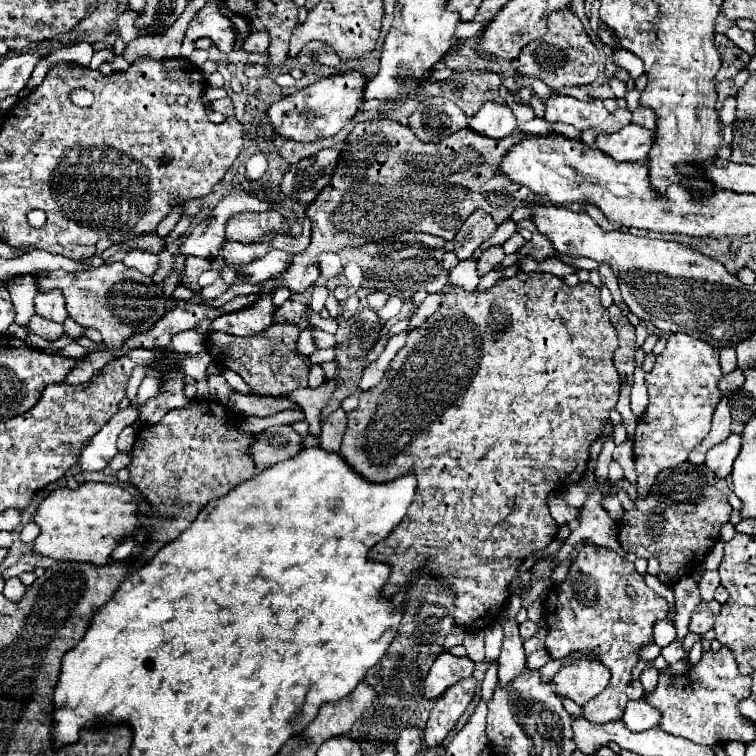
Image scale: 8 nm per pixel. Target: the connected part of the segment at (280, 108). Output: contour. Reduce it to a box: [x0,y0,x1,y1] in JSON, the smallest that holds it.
[267,70,365,142]

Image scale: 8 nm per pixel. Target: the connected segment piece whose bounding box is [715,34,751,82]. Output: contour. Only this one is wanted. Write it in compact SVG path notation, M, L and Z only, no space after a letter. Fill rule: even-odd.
M725 34L715 36L715 46L721 54L721 68L717 72L717 80L733 80L751 60L751 56L733 44Z

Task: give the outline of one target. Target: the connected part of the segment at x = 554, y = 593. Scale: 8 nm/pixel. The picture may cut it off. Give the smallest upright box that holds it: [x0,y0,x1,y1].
[543,544,669,724]

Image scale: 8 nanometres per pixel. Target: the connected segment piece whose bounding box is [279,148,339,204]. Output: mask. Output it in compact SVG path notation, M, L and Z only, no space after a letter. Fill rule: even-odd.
M327 148L293 164L289 168L289 176L285 176L279 186L281 192L293 202L301 204L313 202L321 188L325 188L327 182L331 180L337 156L339 152L335 148Z

